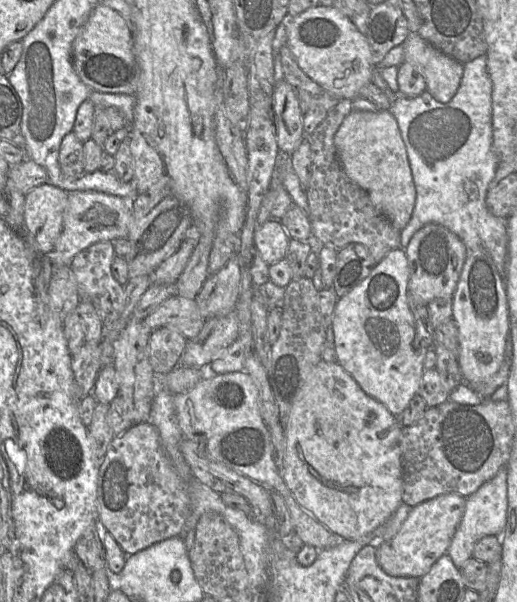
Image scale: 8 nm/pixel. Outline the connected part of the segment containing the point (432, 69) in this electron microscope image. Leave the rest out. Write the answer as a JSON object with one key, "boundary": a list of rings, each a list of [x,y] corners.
{"boundary":[[[411,33],[403,45],[404,63],[410,63],[424,76],[426,91],[447,103],[456,94],[463,76],[463,64],[444,54],[417,33]]]}

